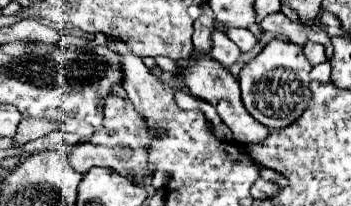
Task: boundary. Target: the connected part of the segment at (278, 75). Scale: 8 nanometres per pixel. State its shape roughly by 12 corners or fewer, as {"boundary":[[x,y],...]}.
{"boundary":[[273,38],[239,72],[247,112],[267,128],[311,100],[303,48]]}

